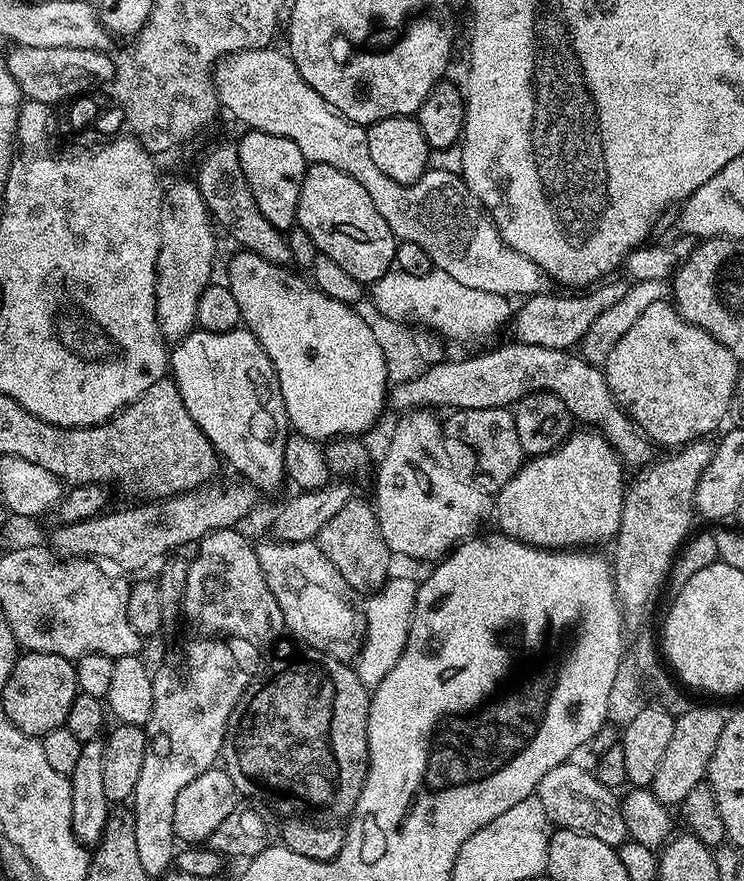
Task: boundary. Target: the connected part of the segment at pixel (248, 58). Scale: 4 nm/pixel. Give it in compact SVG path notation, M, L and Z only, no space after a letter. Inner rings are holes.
M276 46L267 48L251 48L245 52L235 52L232 56L225 56L216 61L214 65L214 83L216 85L217 101L232 116L237 116L245 125L245 129L266 134L278 134L278 138L290 138L298 150L302 150L304 159L309 164L325 164L334 166L334 170L342 170L342 174L350 174L358 186L370 194L374 206L382 218L386 218L386 226L396 236L397 241L418 242L426 254L430 254L433 265L439 271L450 274L462 286L474 286L474 290L486 290L490 294L498 294L509 298L527 298L537 296L545 291L546 277L540 267L530 258L518 254L518 250L509 248L500 236L496 224L487 212L476 201L476 195L464 183L464 177L455 171L447 172L444 168L433 167L416 179L413 184L399 184L394 178L386 178L378 166L374 166L374 157L370 154L368 130L363 124L356 124L347 120L342 113L334 110L330 102L322 98L302 78L296 68L296 63L287 51L276 49Z

